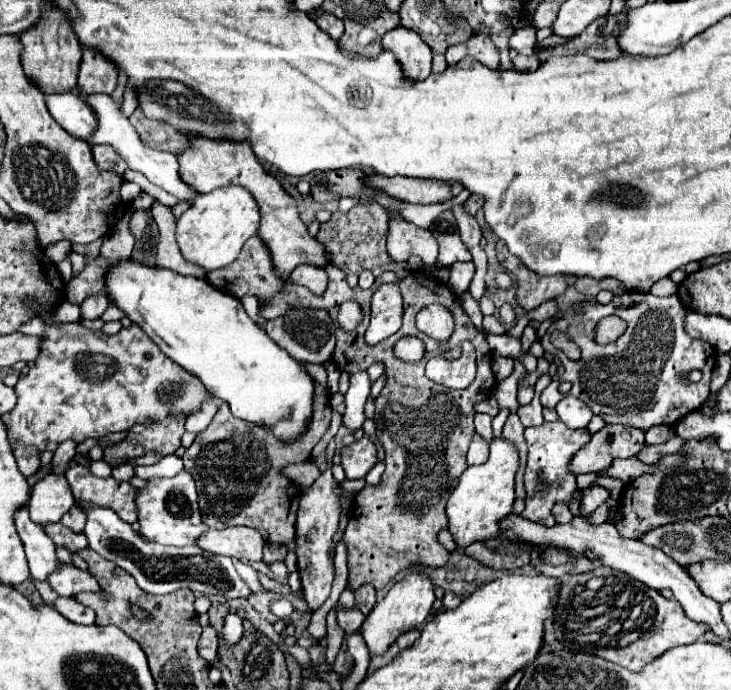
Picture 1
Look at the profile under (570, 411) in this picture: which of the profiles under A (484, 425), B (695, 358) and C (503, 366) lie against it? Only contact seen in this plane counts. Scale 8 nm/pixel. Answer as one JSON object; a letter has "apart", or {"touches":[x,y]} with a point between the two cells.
{"A":"apart","B":{"touches":[584,402]},"C":"apart"}

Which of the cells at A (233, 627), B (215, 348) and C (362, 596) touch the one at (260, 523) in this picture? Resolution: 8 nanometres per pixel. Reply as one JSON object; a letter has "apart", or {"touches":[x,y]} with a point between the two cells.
{"A":"apart","B":{"touches":[268,427]},"C":"apart"}

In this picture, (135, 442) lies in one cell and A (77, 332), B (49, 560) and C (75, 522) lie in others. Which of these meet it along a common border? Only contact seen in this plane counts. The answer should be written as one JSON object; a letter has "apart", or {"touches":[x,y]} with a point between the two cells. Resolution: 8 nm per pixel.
{"A":{"touches":[158,422]},"B":"apart","C":"apart"}

